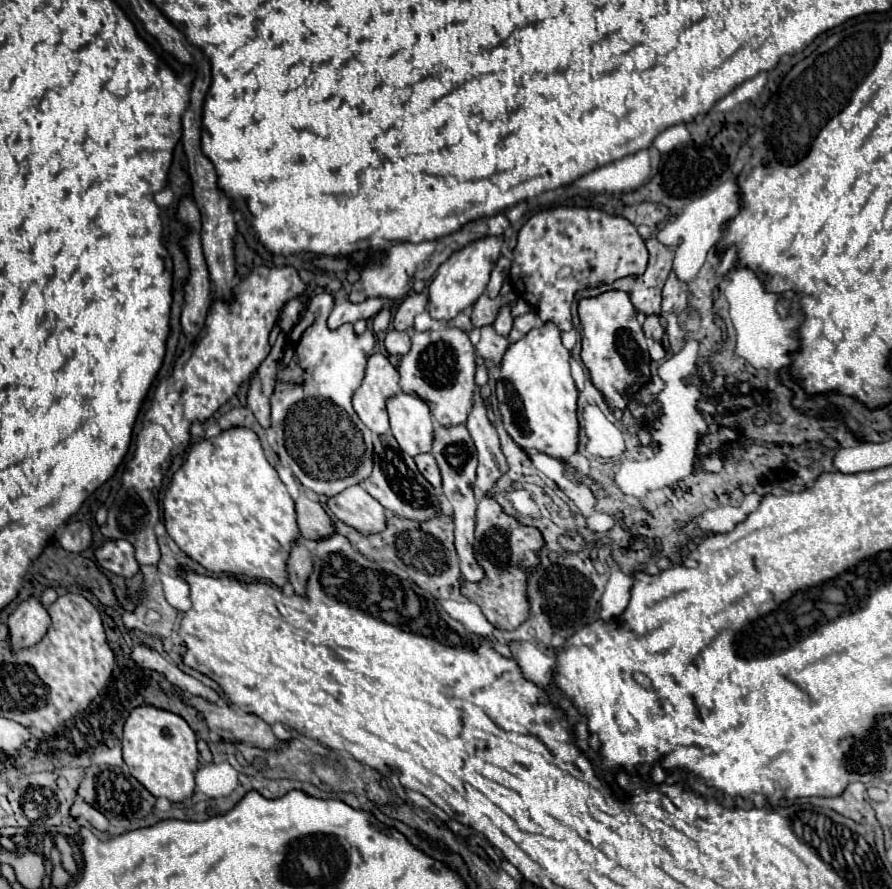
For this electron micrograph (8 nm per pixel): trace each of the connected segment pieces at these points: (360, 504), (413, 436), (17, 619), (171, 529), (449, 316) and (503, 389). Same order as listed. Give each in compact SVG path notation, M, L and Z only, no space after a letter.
M351 486L335 498L329 498L327 506L337 520L355 528L359 534L379 534L387 526L385 508L363 490L363 486Z
M399 392L389 398L387 412L391 420L391 432L403 452L409 456L431 452L433 420L429 406L421 398Z
M29 596L13 610L13 614L7 620L7 626L9 626L11 646L13 650L19 650L39 642L47 632L47 628L51 626L51 618L43 608L39 596Z
M229 428L217 438L205 438L195 444L183 466L173 474L173 480L163 498L165 528L173 542L195 562L209 572L225 572L235 576L267 580L279 588L289 580L287 560L301 532L295 520L295 502L281 482L277 470L267 462L261 442L253 430Z
M481 238L465 248L457 250L447 262L443 262L435 274L435 278L429 284L429 314L435 320L453 320L459 312L463 312L467 306L473 306L477 298L485 292L489 274L501 254L503 238Z
M547 322L541 328L533 328L525 338L513 342L501 362L501 378L497 382L497 400L503 426L515 444L523 450L537 450L559 462L573 456L579 446L579 422L577 422L577 388L569 368L569 350L561 344L561 332L555 324Z

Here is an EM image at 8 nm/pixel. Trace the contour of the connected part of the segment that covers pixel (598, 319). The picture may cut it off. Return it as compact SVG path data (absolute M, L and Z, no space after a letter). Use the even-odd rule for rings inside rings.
M605 292L597 298L581 300L578 315L583 324L581 358L591 374L591 382L605 398L609 410L625 410L631 396L651 382L649 348L637 322L637 312L625 292Z

